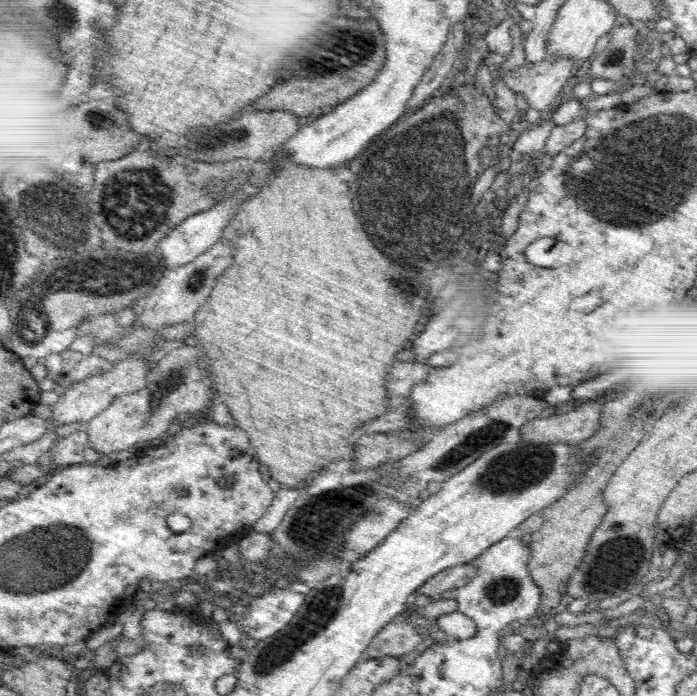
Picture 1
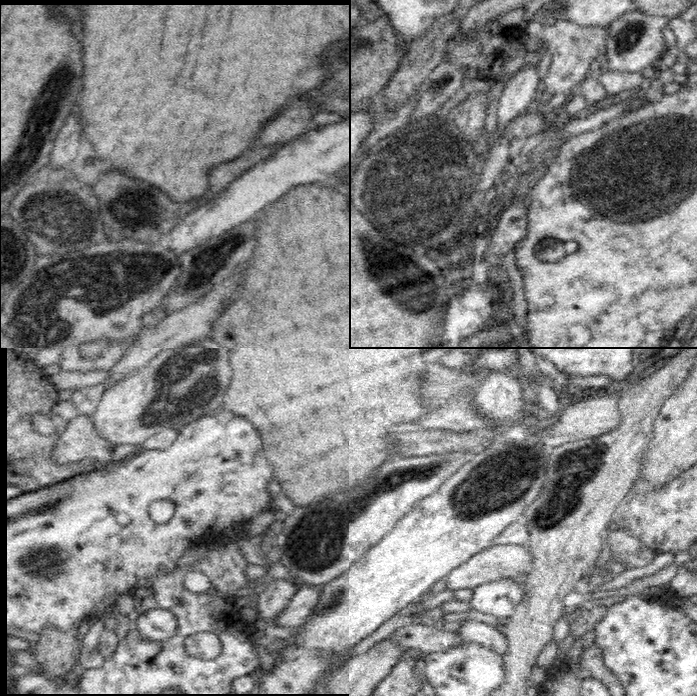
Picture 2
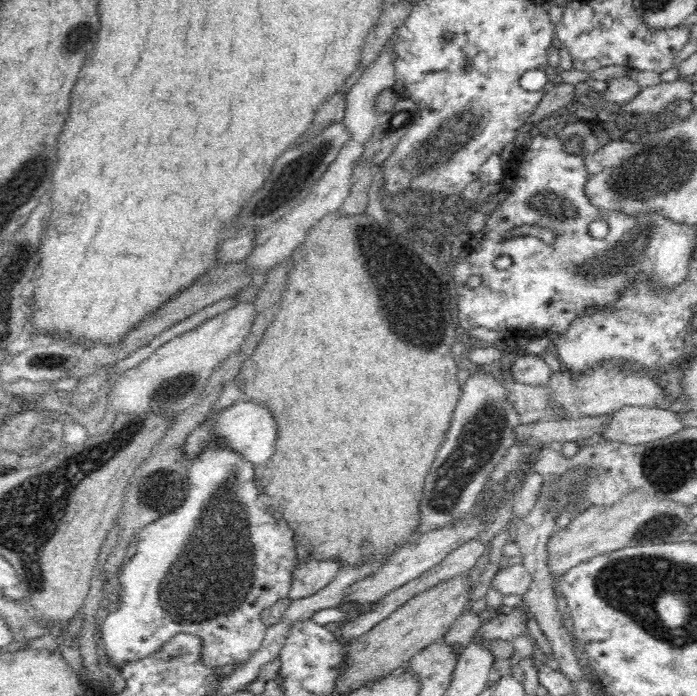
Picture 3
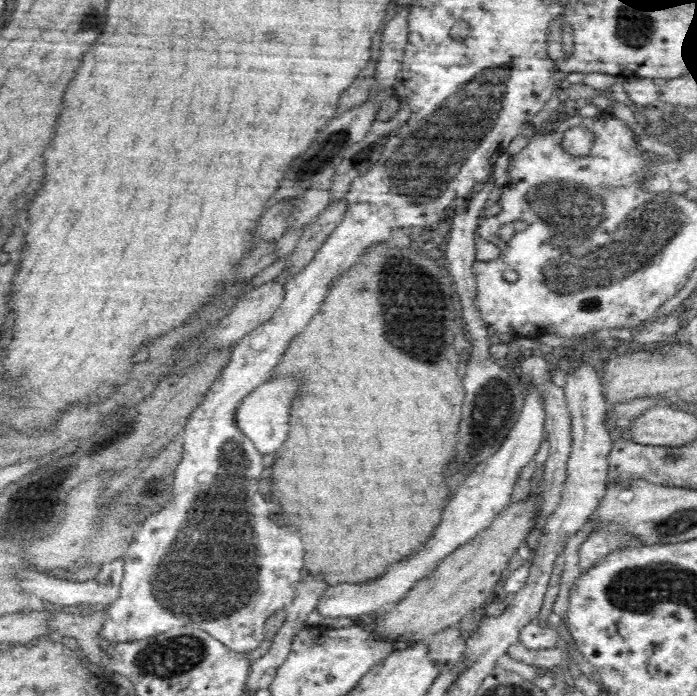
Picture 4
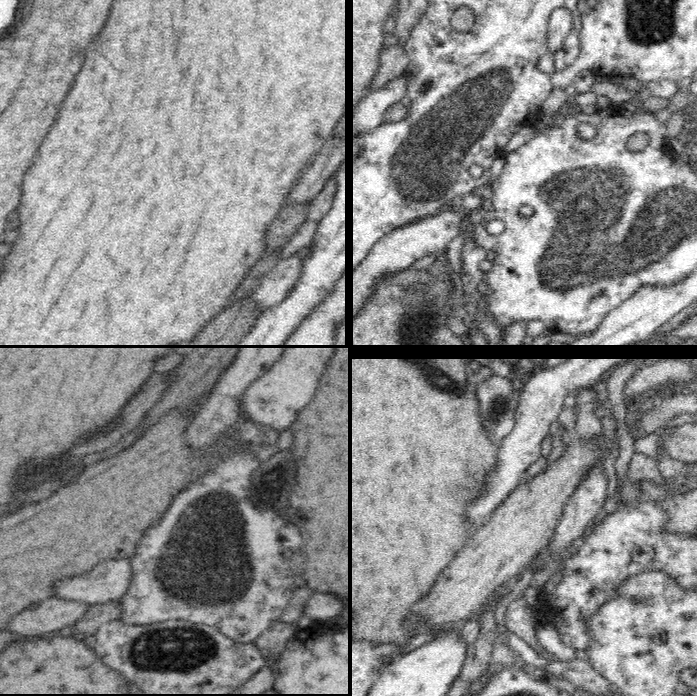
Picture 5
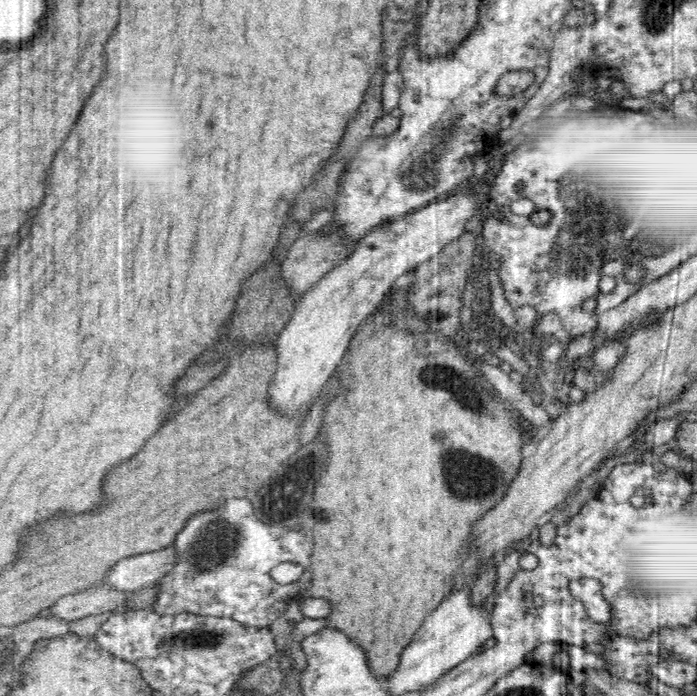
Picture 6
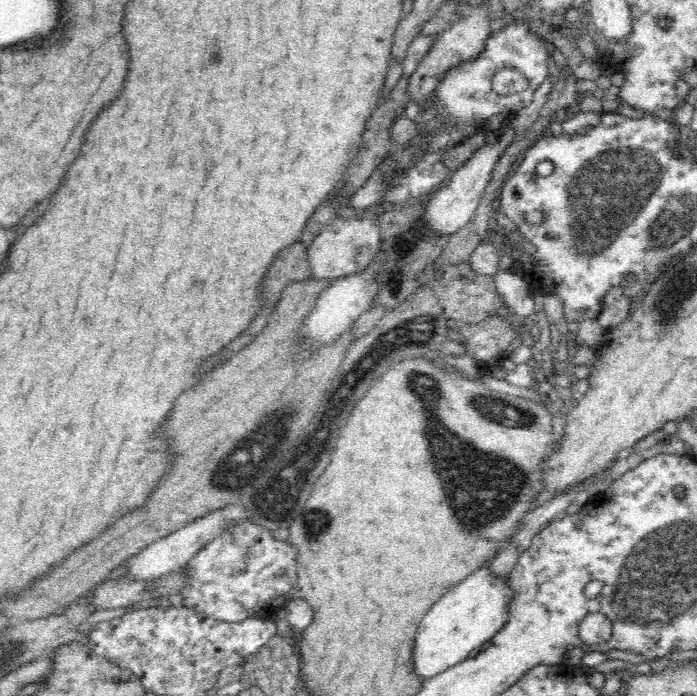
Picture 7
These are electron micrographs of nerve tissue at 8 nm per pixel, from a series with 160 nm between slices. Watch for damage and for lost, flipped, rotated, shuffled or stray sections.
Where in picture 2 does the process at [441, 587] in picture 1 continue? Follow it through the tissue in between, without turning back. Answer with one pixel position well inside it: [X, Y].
[495, 562]

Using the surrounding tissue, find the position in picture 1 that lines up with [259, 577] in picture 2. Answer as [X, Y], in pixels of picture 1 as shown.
[252, 579]

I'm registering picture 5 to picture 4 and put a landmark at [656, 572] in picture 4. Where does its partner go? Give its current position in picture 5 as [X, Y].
[659, 582]

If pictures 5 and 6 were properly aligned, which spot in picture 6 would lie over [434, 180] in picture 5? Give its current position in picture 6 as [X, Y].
[428, 184]

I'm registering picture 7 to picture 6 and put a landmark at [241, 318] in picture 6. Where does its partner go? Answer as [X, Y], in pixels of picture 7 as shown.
[243, 317]

